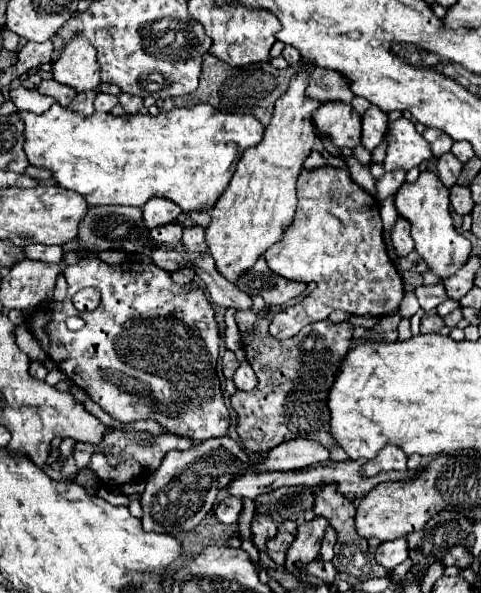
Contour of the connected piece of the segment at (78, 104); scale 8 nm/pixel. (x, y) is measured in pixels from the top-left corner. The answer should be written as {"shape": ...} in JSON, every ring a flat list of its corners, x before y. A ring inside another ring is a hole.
{"shape":[[81,91,77,95,77,99,67,107,71,111,77,111,77,113,83,113,83,115,91,115,95,109,93,109,93,99,97,97,97,91]]}

